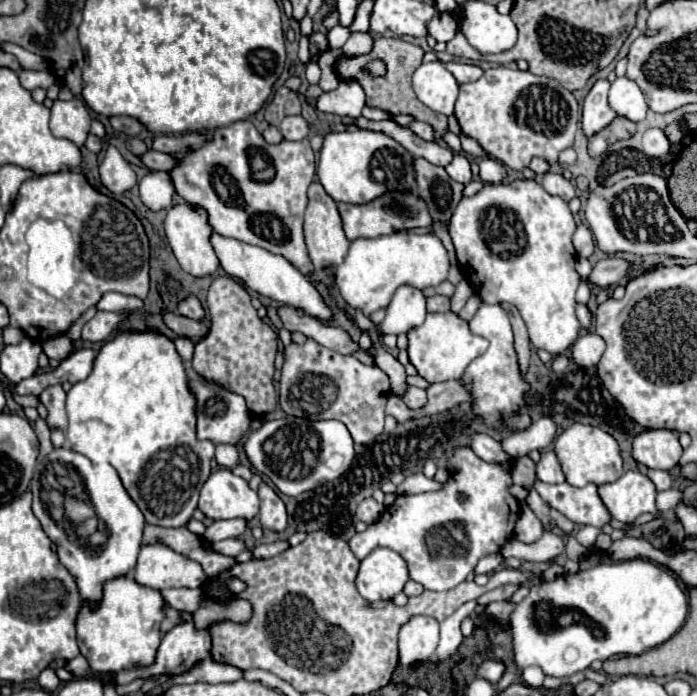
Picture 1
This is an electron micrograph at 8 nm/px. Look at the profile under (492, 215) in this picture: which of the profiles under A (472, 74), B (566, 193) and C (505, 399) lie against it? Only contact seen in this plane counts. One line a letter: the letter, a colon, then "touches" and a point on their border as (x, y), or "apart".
A: apart
B: touches (550, 193)
C: touches (490, 303)

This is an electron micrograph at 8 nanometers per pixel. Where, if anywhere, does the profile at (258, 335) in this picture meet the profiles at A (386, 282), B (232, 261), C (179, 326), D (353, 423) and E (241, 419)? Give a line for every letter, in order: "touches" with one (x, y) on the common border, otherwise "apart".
A: apart
B: touches (234, 277)
C: touches (203, 337)
D: touches (277, 395)
E: touches (228, 389)

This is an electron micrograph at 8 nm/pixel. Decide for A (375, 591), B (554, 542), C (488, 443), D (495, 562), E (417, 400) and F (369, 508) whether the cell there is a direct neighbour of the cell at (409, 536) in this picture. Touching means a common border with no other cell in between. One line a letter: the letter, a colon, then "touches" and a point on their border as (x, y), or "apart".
A: touches (393, 551)
B: touches (504, 543)
C: touches (486, 459)
D: touches (483, 557)
E: apart
F: touches (378, 519)

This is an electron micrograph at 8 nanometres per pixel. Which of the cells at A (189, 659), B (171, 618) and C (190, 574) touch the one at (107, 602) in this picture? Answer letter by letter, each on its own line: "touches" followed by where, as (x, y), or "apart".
A: touches (141, 666)
B: touches (162, 619)
C: touches (145, 585)

